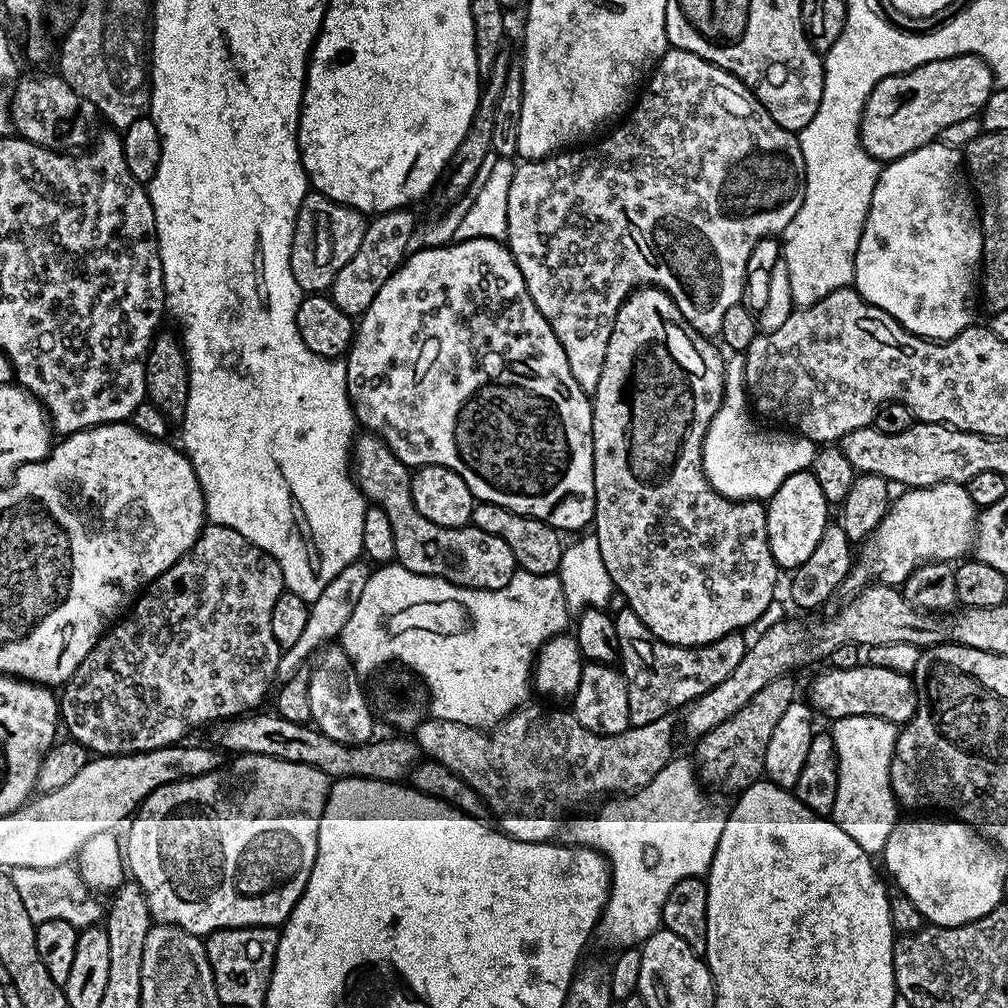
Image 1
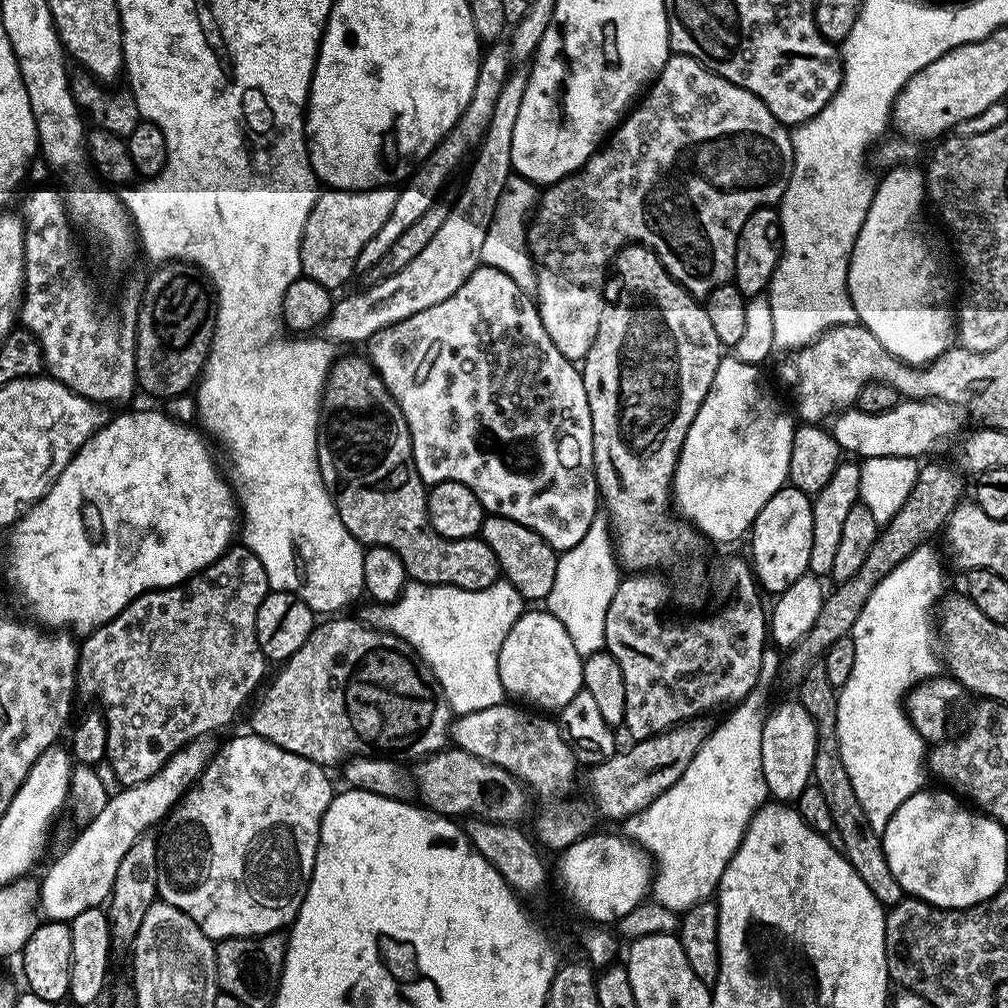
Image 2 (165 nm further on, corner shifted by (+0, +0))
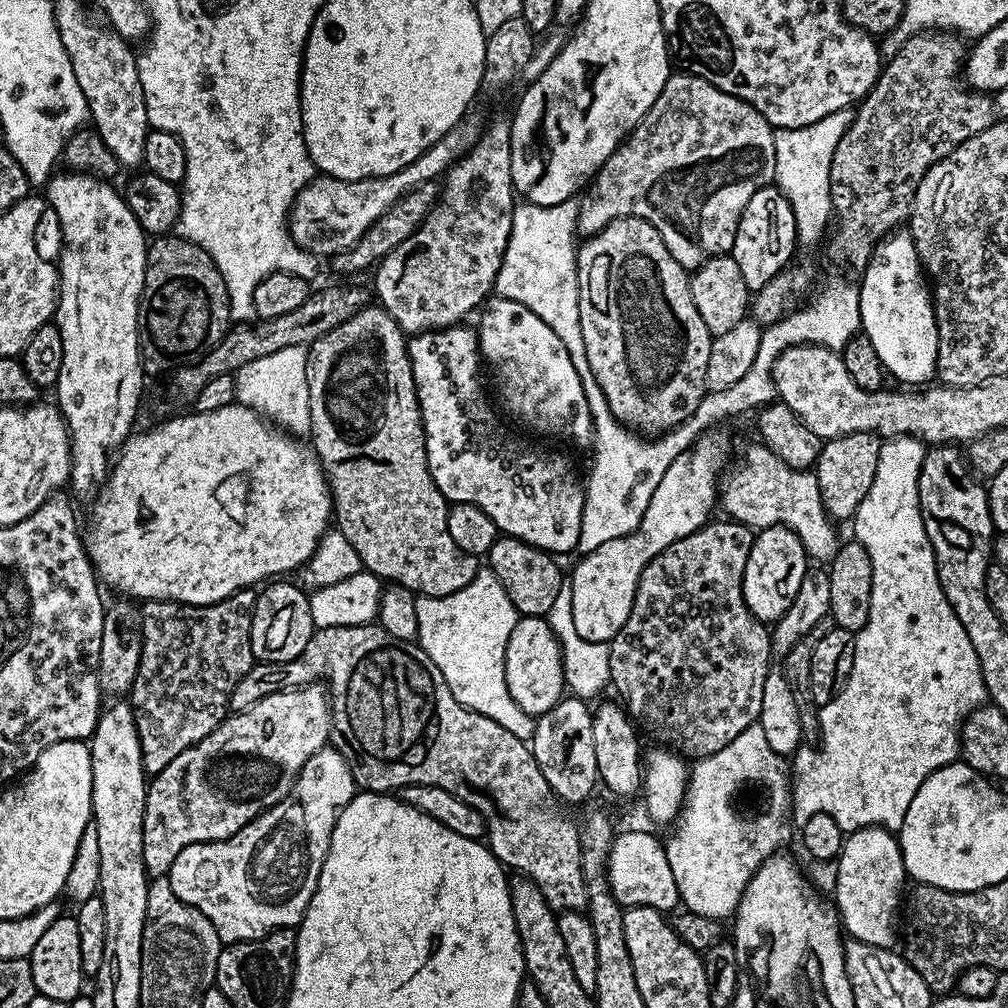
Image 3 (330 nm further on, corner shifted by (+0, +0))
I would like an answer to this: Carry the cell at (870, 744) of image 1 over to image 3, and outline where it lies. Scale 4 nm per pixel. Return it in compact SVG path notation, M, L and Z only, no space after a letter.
M894 436L885 439L880 445L878 454L878 470L874 470L874 482L870 490L866 490L866 498L858 506L855 516L850 521L854 531L854 539L866 546L866 554L870 554L870 562L874 570L874 586L870 594L870 618L862 630L855 633L854 666L850 666L850 678L846 678L846 686L842 686L842 694L834 698L834 702L823 705L820 714L820 743L816 746L801 746L796 749L790 760L790 787L792 790L792 807L801 821L814 814L830 814L834 822L845 834L856 832L860 828L887 828L889 832L899 833L902 822L906 818L906 810L910 810L910 802L914 802L914 794L918 794L918 786L934 774L942 766L953 763L961 755L961 725L977 708L988 700L988 691L982 682L982 670L978 662L978 654L974 654L974 646L970 646L970 638L966 638L966 630L962 622L954 614L936 573L936 559L932 553L930 542L926 538L926 530L922 526L922 514L918 502L918 478L920 467L924 461L926 445L915 436Z

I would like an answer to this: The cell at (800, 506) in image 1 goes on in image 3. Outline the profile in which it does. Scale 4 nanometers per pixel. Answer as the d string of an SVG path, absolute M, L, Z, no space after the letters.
M782 525L762 528L755 533L752 549L746 558L744 571L744 604L762 621L775 622L790 610L798 586L810 566L810 557L804 551L802 542L788 528Z

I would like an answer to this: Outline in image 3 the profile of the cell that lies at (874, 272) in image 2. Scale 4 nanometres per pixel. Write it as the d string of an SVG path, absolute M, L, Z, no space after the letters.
M896 230L883 237L861 276L864 277L858 280L860 327L863 335L874 342L874 350L878 350L878 358L882 358L885 373L891 379L893 376L901 380L904 386L927 385L931 381L928 379L936 376L936 305L911 235Z

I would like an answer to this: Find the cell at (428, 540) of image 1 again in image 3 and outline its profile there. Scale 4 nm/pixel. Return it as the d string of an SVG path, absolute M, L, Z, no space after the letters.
M369 306L364 308L354 318L346 318L342 326L334 326L322 338L315 340L308 348L308 361L306 362L306 386L310 394L310 437L312 436L311 451L320 462L324 470L324 479L328 482L328 491L332 493L332 507L334 509L334 524L340 533L354 546L361 565L367 571L378 576L381 581L401 584L416 593L420 598L445 598L470 586L470 582L476 577L478 571L477 557L466 554L466 550L460 549L450 538L450 526L448 525L448 509L450 502L440 493L434 478L428 469L428 455L424 445L424 423L420 417L420 403L416 397L414 386L414 374L412 363L408 357L408 340L400 329L400 324L387 312L389 309Z

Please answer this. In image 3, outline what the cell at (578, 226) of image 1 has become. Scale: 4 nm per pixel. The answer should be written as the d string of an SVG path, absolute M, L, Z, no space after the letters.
M672 74L669 75L666 86L662 86L662 94L658 94L658 98L654 98L654 106L650 106L650 110L646 110L644 117L628 133L628 139L614 150L614 154L610 154L610 158L606 158L604 165L598 169L596 175L587 185L586 191L579 197L580 209L576 219L576 230L581 237L587 238L595 236L607 224L618 218L626 218L627 216L642 218L646 222L650 222L650 226L654 226L654 230L658 230L658 234L662 234L662 242L666 242L666 250L670 250L670 254L674 254L676 261L685 270L695 270L701 268L704 263L712 260L715 256L726 256L731 253L740 215L742 210L746 210L746 202L750 202L750 198L754 198L754 194L759 188L769 187L775 178L774 129L768 120L762 118L762 114L758 114L758 110L754 110L754 106L718 90L718 86L714 86L702 78L687 74Z

